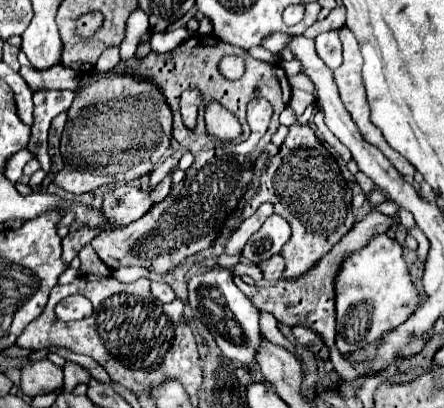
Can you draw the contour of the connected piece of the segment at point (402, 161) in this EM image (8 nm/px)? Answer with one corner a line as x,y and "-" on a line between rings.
346,26
340,30
340,42
342,42
342,46
344,46
344,62
342,62
340,68
334,70
334,80
336,80
336,86
338,86
338,92
340,92
340,98
342,98
344,106
346,106
346,110
350,112
352,120
358,124
358,128
360,128
360,132
362,132
362,136
364,136
364,140
366,140
368,144
380,148
382,154
392,162
392,166
394,166
402,176
414,176
414,174
416,174
414,166
412,166
406,158
402,158
396,150
392,150
392,148
388,146
388,142
384,140
382,132
370,122
370,108
368,108
368,102
366,102
366,92
364,92
364,84
362,84
362,74
360,74
360,72
362,72
362,54
360,54
358,40
354,38
354,34
352,34

